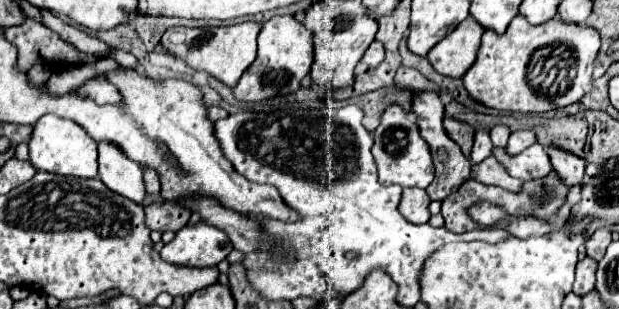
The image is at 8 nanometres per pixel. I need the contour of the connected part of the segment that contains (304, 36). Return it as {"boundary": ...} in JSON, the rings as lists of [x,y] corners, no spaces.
{"boundary":[[[275,16],[263,24],[263,30],[257,38],[259,52],[255,62],[245,70],[239,84],[233,88],[235,98],[257,102],[273,96],[285,96],[299,90],[301,80],[309,74],[313,64],[313,36],[311,32],[297,22],[293,16]]]}

